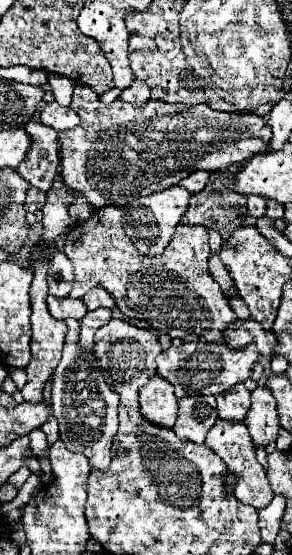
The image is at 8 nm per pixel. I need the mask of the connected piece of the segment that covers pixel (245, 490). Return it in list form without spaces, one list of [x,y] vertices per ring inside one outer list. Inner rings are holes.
[[[219,419],[215,423],[215,427],[211,427],[211,431],[209,431],[207,439],[205,439],[205,445],[209,449],[213,449],[215,455],[219,455],[231,471],[237,471],[239,481],[237,481],[237,487],[235,487],[235,495],[237,495],[237,499],[241,503],[249,503],[255,509],[263,509],[263,507],[267,507],[271,503],[273,491],[271,491],[271,485],[269,485],[269,479],[267,479],[265,469],[255,459],[255,449],[253,449],[253,443],[249,439],[249,431],[247,431],[245,423]]]

